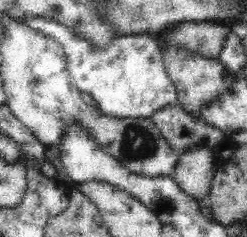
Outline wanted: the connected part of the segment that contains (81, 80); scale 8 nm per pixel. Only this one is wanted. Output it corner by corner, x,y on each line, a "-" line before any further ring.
25,16
23,23
56,39
63,46
72,83
80,92
93,97
99,113
119,119
150,118
167,105
177,105
177,90
167,75
157,39
146,34
119,35
104,48
93,48
85,38
77,36
71,28
55,20

